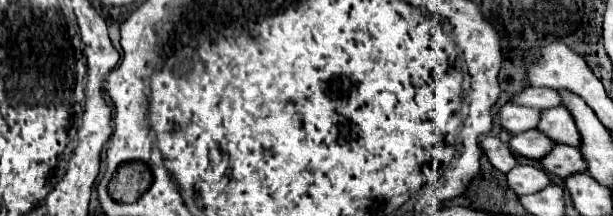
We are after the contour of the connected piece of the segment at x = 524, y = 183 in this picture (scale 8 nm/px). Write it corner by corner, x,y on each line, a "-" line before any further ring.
516,164
508,174
506,174
508,186
518,194
532,194
542,190
544,186
550,184
550,178
544,170
532,166
532,164

